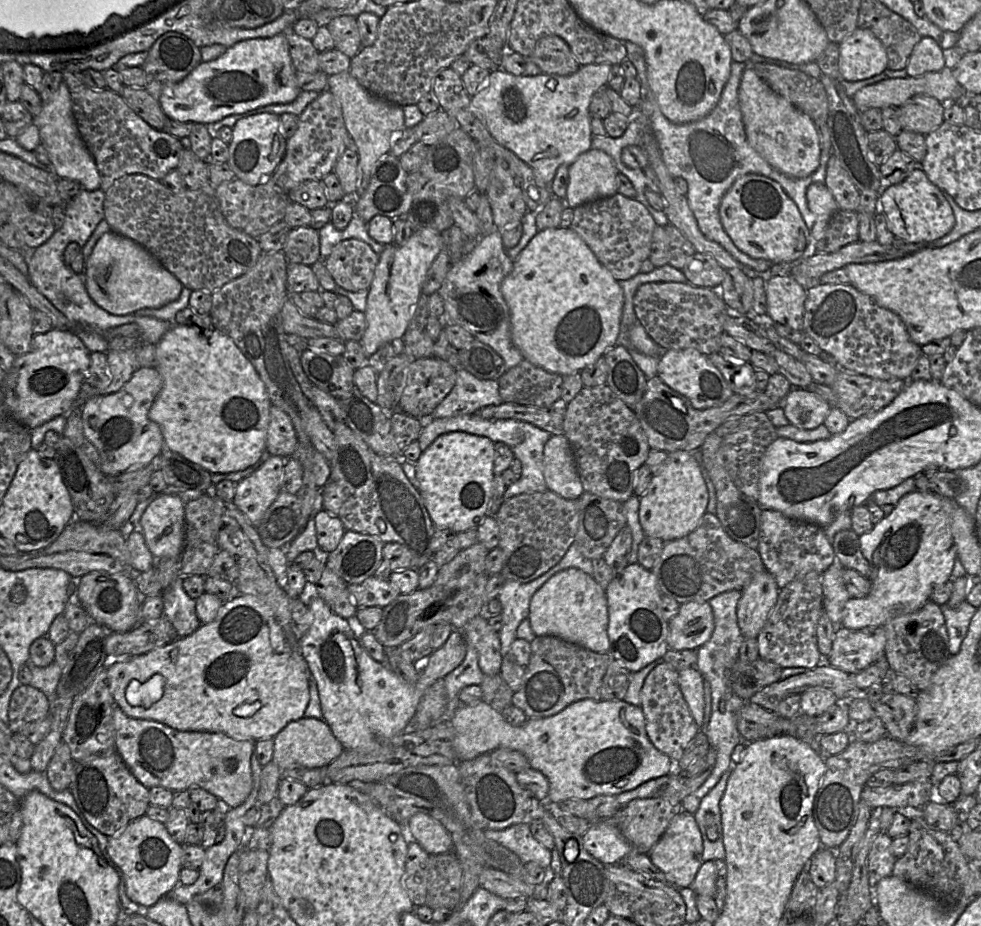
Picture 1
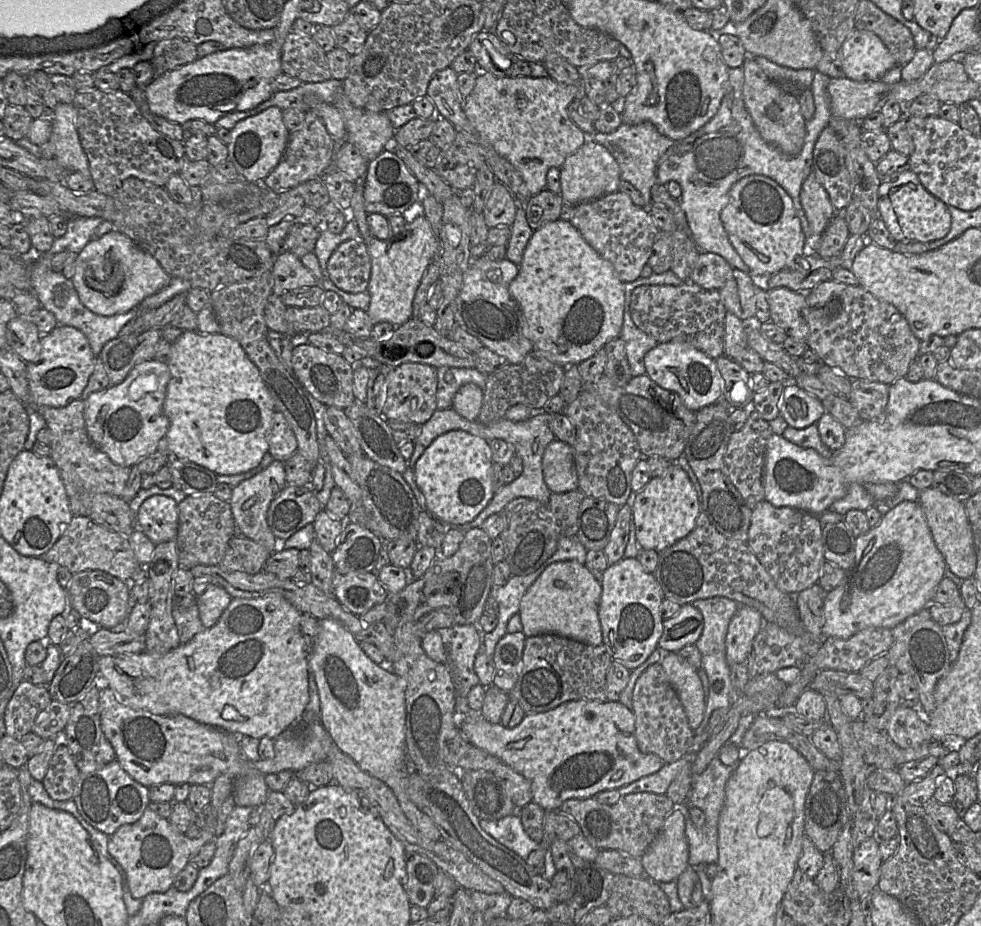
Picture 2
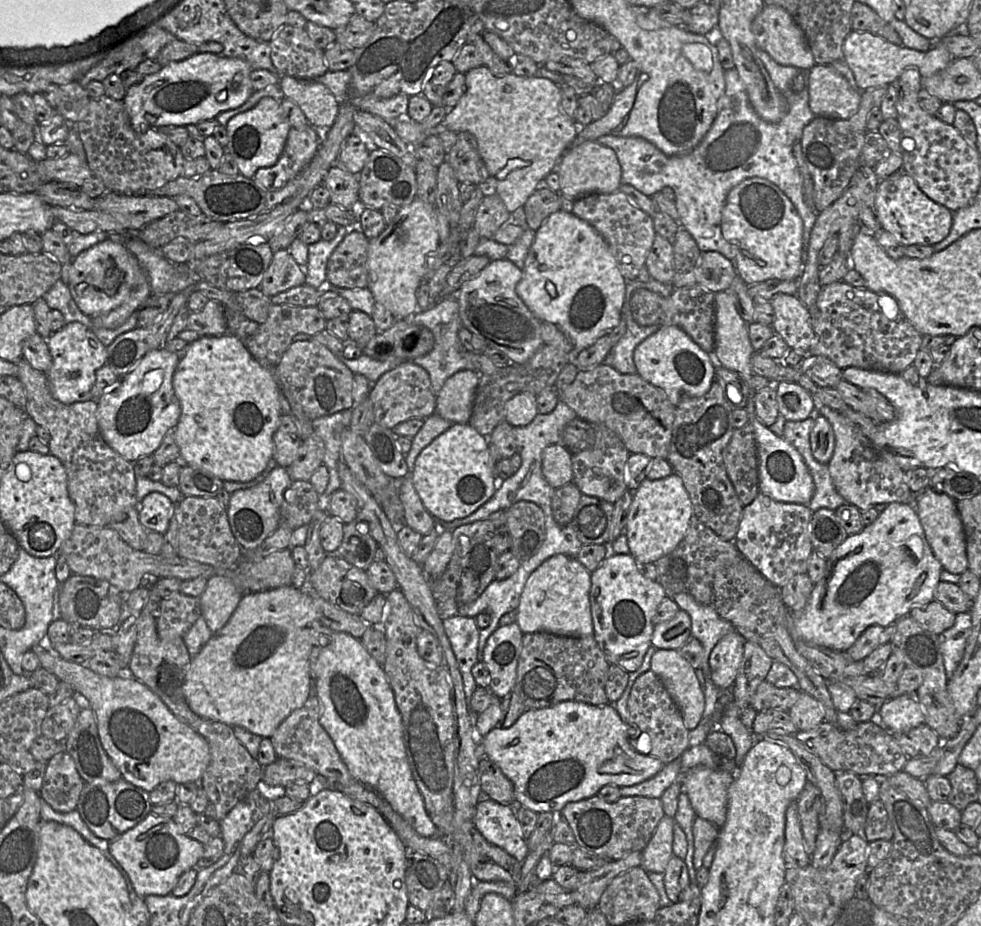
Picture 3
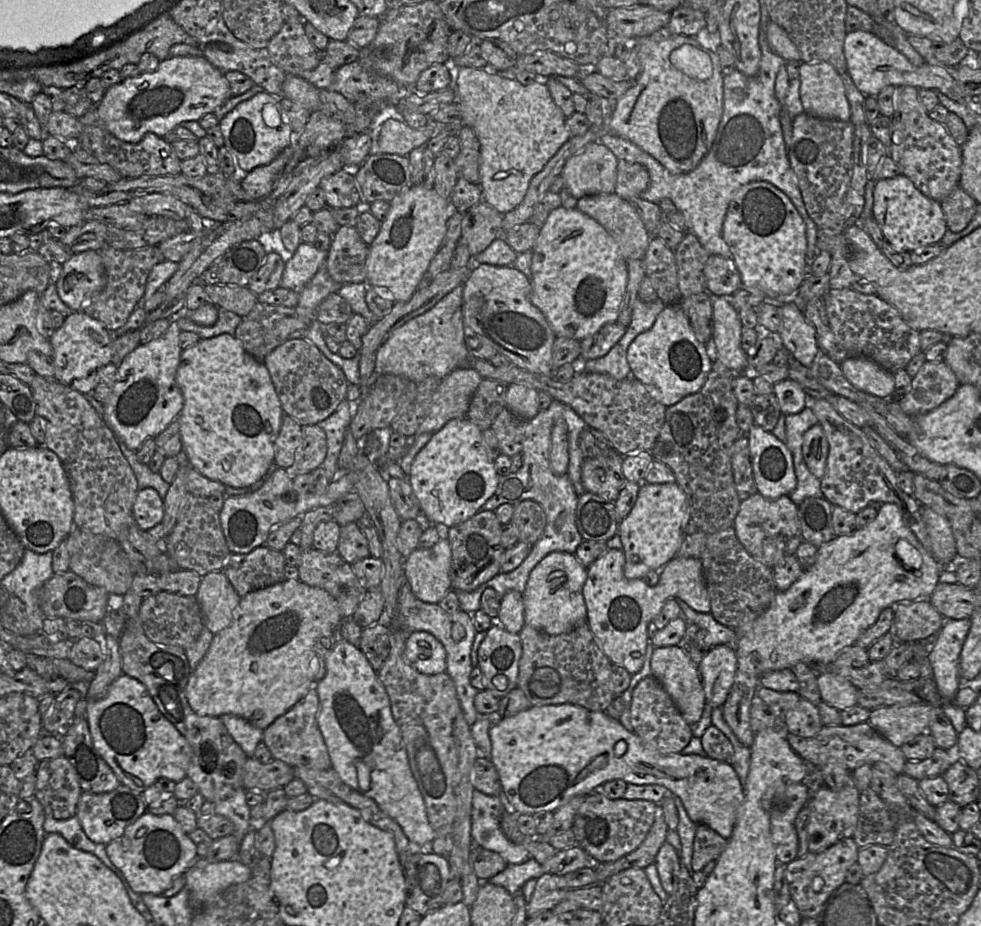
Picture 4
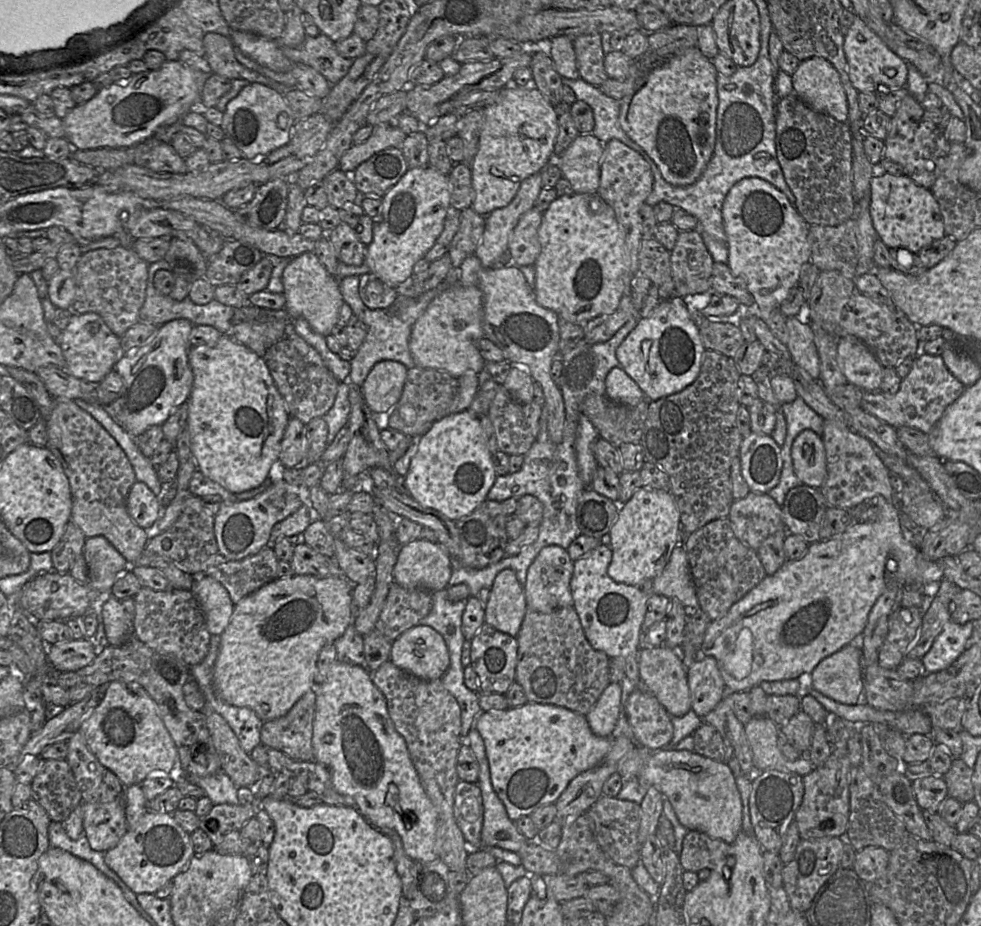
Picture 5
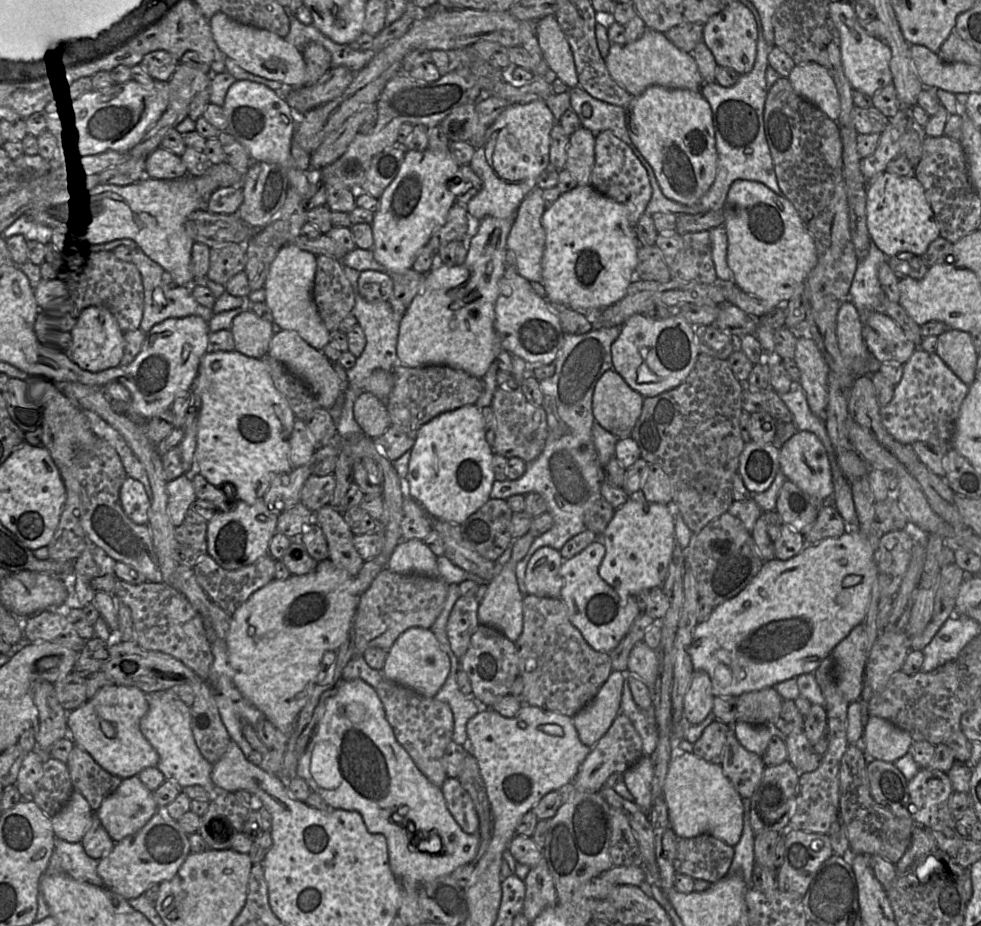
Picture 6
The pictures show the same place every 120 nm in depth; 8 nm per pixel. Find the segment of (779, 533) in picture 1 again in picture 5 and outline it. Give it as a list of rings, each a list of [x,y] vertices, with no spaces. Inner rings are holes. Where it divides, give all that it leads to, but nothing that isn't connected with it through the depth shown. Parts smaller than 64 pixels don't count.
[[[750,491],[745,498],[734,499],[728,518],[735,536],[755,551],[770,535],[786,531],[781,506],[768,494]]]

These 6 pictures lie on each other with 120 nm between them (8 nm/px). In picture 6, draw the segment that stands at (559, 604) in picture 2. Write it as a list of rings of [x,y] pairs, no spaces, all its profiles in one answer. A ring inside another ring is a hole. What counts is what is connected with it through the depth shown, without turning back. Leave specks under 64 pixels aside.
[[[549,546],[539,548],[530,558],[525,572],[527,594],[560,598],[563,581],[560,568],[564,559]]]

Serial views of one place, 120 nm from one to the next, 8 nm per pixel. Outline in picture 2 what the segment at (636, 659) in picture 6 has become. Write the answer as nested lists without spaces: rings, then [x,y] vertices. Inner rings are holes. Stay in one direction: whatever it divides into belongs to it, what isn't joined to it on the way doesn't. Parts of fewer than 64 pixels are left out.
[[[668,652],[660,660],[665,674],[683,706],[690,728],[695,731],[703,720],[705,699],[697,669],[677,652]]]

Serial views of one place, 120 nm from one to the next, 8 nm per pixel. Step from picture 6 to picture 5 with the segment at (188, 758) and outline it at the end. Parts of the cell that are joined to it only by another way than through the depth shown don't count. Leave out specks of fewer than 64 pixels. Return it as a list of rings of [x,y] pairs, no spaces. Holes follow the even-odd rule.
[[[219,771],[212,776],[203,778],[188,778],[185,774],[182,774],[182,779],[190,779],[202,788],[213,805],[239,804],[237,796],[238,788],[224,771]]]

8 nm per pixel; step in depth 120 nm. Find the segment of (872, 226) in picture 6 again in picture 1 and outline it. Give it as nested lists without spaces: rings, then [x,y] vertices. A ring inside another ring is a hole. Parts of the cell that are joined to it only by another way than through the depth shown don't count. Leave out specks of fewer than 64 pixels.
[[[917,166],[901,183],[882,188],[879,194],[879,211],[885,214],[887,227],[892,234],[907,243],[931,245],[950,233],[955,225],[953,210],[944,197],[943,191],[929,180],[920,166]]]

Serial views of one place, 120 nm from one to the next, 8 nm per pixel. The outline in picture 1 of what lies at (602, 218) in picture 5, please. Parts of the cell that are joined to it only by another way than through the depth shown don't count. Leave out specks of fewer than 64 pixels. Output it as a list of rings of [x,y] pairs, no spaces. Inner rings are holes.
[[[571,227],[538,231],[516,258],[500,289],[510,310],[513,344],[525,360],[547,372],[562,376],[580,373],[617,345],[624,305],[622,287]]]

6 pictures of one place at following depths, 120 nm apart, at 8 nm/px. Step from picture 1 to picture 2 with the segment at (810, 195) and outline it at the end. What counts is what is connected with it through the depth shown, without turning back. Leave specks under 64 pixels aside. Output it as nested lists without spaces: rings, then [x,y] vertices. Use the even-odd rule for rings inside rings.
[[[811,171],[804,180],[800,202],[808,219],[814,238],[819,239],[829,221],[837,213],[825,188]]]

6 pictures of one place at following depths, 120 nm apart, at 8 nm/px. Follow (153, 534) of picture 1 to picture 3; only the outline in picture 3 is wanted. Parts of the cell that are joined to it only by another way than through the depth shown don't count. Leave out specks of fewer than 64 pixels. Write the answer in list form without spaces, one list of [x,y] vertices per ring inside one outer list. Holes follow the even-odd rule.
[[[160,492],[147,494],[138,505],[139,520],[147,530],[165,535],[175,504]]]

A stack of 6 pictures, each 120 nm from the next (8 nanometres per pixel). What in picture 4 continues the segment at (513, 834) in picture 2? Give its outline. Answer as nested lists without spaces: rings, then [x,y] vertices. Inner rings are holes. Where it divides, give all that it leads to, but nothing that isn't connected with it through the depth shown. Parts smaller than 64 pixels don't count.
[[[474,790],[472,796],[471,836],[474,845],[498,853],[508,864],[530,859],[528,851],[510,841],[501,829],[504,806],[498,796]]]

